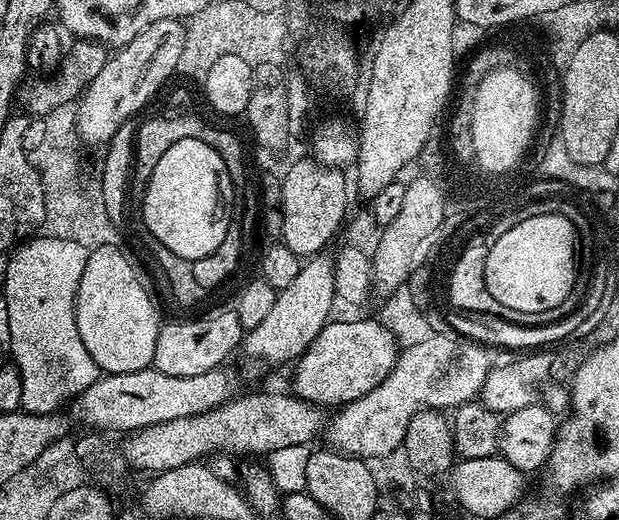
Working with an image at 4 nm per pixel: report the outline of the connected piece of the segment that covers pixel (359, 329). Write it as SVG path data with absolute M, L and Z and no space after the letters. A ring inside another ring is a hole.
M375 317L373 319L352 318L349 322L336 321L330 320L322 328L322 332L318 332L318 336L314 336L312 343L296 359L294 363L296 371L292 374L293 387L291 386L291 389L296 397L325 408L339 408L345 402L353 402L366 396L366 392L374 392L374 388L378 388L378 384L382 384L382 380L386 380L386 376L390 376L398 357L396 338L382 321Z

